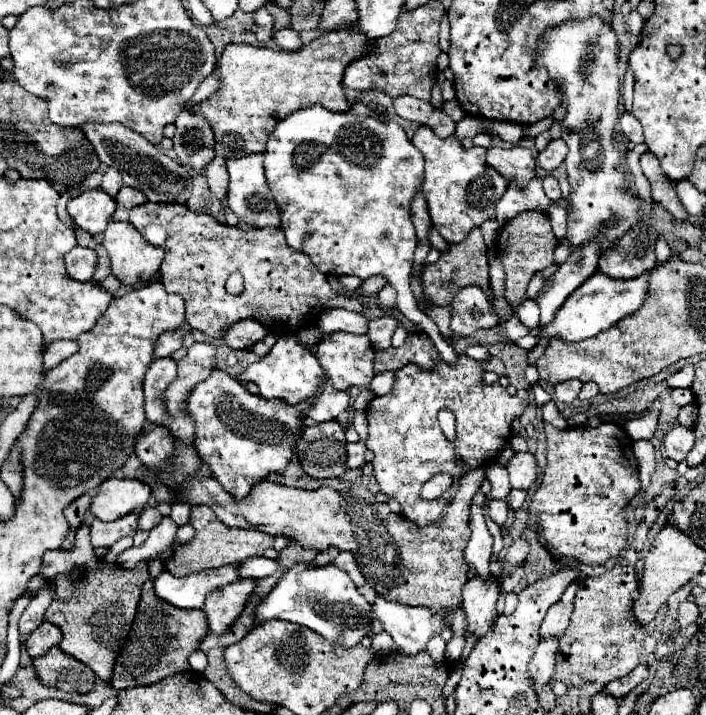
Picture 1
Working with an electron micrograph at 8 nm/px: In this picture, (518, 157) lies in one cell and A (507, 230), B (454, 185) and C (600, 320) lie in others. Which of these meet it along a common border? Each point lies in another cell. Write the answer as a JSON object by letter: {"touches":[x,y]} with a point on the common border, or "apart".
{"A":"apart","B":{"touches":[494,167]},"C":"apart"}

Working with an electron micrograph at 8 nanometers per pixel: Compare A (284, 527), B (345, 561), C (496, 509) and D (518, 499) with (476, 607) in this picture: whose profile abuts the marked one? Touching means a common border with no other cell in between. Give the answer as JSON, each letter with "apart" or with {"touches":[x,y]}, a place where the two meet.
{"A":{"touches":[461,590]},"B":"apart","C":"apart","D":"apart"}

